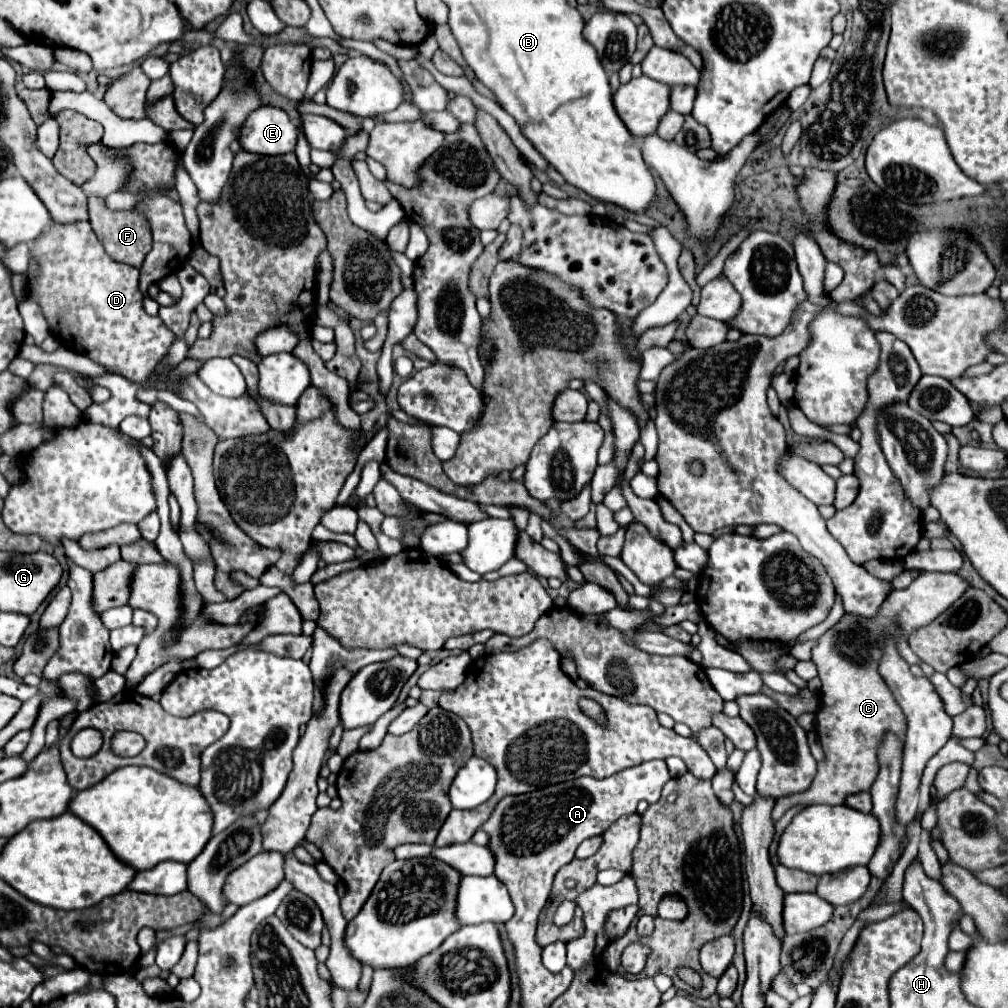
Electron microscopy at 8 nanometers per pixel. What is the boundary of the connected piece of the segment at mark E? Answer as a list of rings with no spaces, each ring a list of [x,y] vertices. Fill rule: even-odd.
[[[259,106],[241,128],[241,146],[247,152],[277,156],[295,150],[297,126],[275,106]]]

